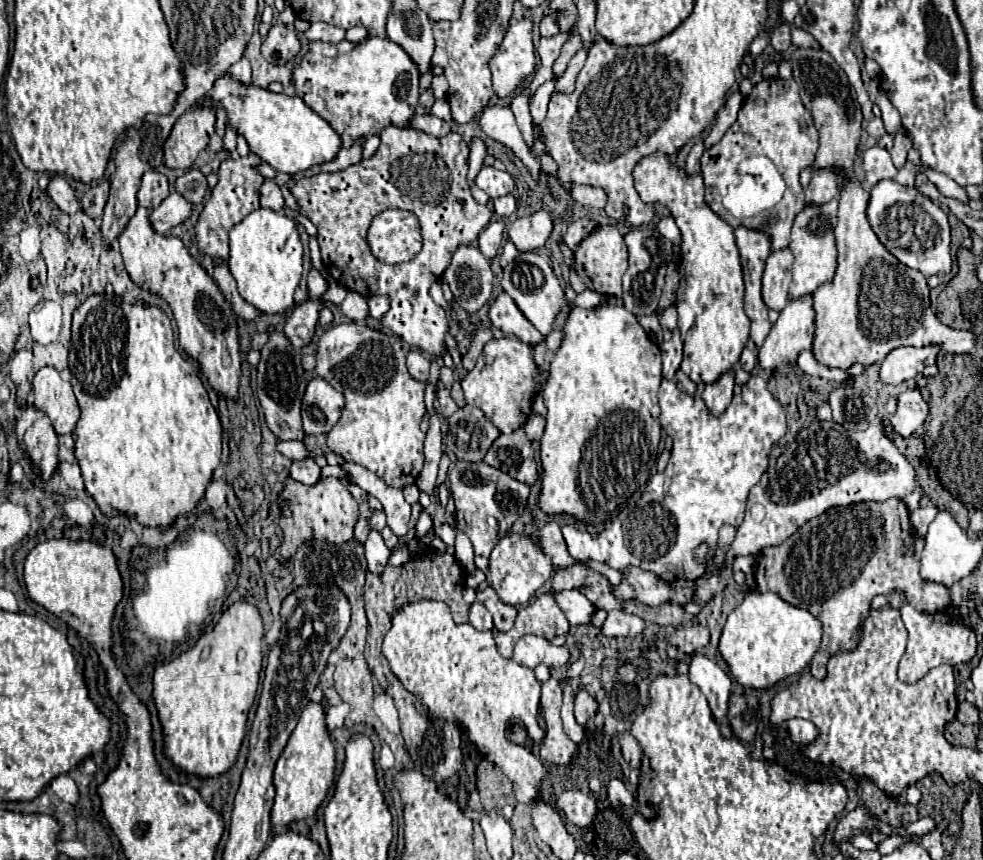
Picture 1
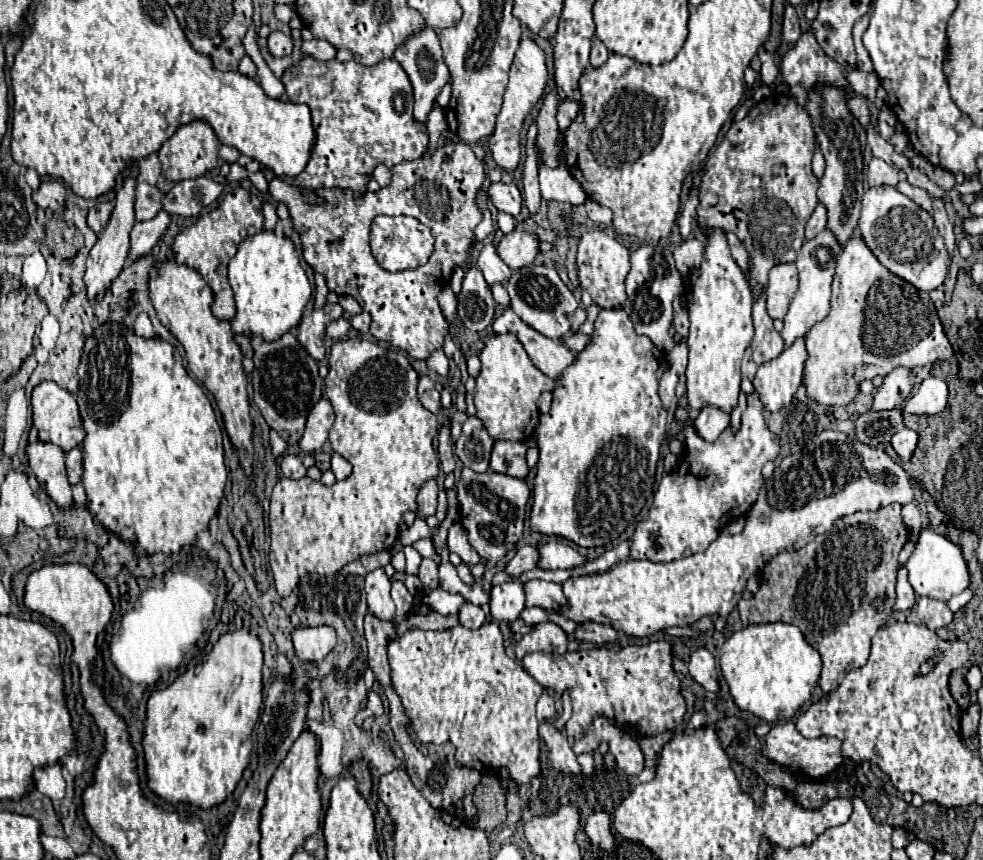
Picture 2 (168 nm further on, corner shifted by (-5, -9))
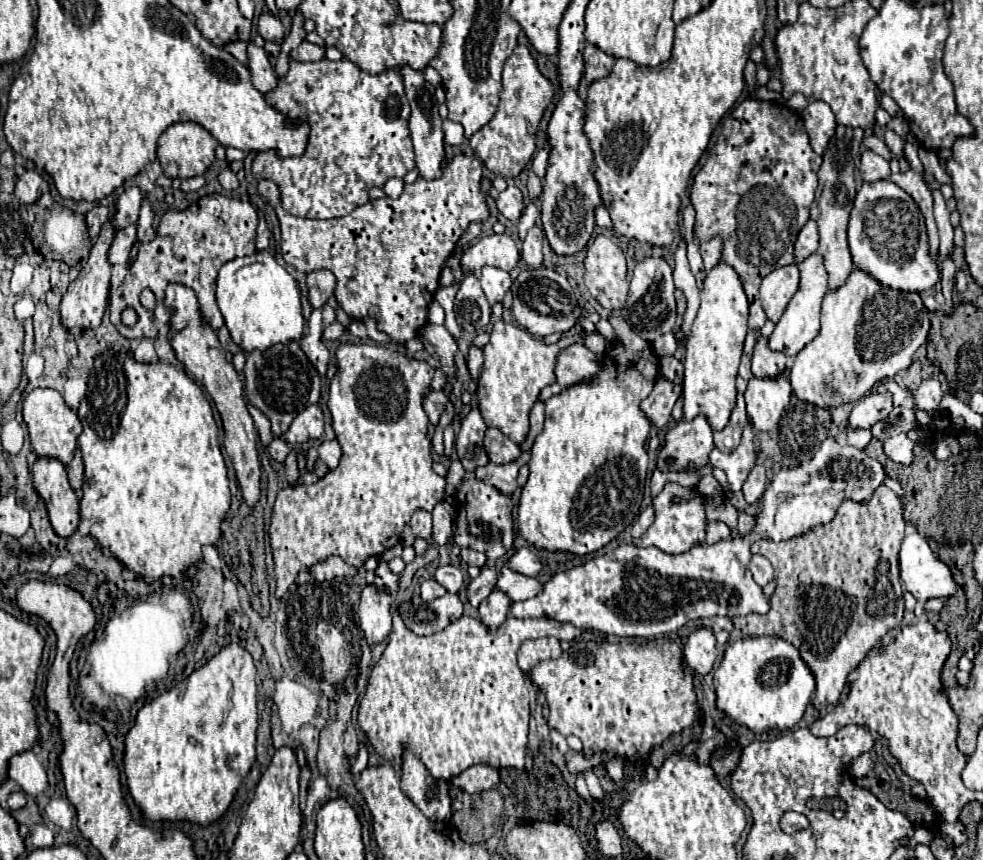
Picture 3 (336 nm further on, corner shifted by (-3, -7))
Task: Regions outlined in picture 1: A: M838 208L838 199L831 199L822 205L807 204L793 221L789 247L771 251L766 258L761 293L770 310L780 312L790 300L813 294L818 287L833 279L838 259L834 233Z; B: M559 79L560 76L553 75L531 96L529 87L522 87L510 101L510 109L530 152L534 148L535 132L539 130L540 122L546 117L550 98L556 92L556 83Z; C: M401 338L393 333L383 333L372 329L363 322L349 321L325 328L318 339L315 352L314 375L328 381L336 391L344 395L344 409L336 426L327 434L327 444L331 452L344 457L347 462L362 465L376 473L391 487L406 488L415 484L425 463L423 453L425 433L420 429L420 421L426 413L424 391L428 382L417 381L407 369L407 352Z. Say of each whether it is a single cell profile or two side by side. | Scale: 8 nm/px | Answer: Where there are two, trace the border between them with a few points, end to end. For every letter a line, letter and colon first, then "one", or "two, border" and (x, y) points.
A: two, border (789, 247), (793, 260), (790, 270), (791, 280), (787, 292), (791, 299)
B: two, border (531, 96), (528, 99), (528, 107), (533, 127), (536, 130)
C: one

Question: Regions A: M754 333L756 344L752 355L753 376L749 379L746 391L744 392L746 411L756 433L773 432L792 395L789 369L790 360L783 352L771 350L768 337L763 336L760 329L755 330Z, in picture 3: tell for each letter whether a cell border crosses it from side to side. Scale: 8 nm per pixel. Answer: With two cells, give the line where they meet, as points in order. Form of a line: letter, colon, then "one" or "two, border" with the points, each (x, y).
A: two, border (788, 369), (775, 375), (753, 376)

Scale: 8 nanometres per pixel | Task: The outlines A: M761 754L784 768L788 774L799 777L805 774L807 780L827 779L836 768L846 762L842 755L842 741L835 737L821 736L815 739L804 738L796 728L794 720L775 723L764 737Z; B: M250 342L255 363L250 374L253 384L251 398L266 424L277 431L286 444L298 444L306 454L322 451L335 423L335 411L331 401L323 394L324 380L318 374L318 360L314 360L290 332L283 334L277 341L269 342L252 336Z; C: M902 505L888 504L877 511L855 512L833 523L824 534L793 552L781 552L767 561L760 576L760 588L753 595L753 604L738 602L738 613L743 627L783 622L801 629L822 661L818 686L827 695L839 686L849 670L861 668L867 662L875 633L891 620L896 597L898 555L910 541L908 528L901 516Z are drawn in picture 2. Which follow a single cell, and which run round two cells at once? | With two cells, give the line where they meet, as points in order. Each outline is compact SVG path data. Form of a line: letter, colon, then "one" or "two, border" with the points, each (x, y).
A: one
B: two, border (323, 394), (306, 415), (304, 429), (298, 443)
C: one

